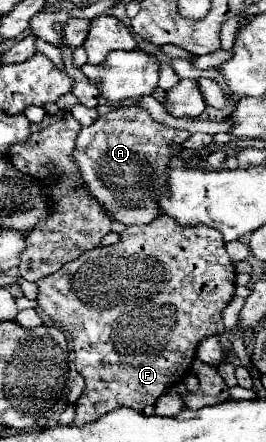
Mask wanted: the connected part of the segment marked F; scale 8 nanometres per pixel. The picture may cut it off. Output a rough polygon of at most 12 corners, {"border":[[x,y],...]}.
{"border":[[126,226],[40,278],[74,426],[154,414],[224,332],[222,234]]}

